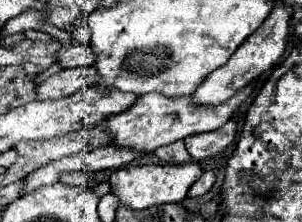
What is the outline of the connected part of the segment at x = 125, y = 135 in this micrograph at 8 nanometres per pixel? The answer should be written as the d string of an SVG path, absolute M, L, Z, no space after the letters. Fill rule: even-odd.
M249 83L245 89L237 91L231 99L223 101L221 105L215 107L207 107L207 105L199 105L191 99L191 95L185 97L165 97L161 93L145 93L137 99L137 103L133 103L133 107L129 107L129 111L123 111L121 115L111 115L109 119L105 119L105 123L101 123L99 127L109 131L115 137L115 145L119 147L133 147L141 153L151 153L161 145L173 143L177 139L185 139L189 135L197 135L197 133L205 133L205 131L215 131L219 127L223 127L233 111L253 93L255 83Z

